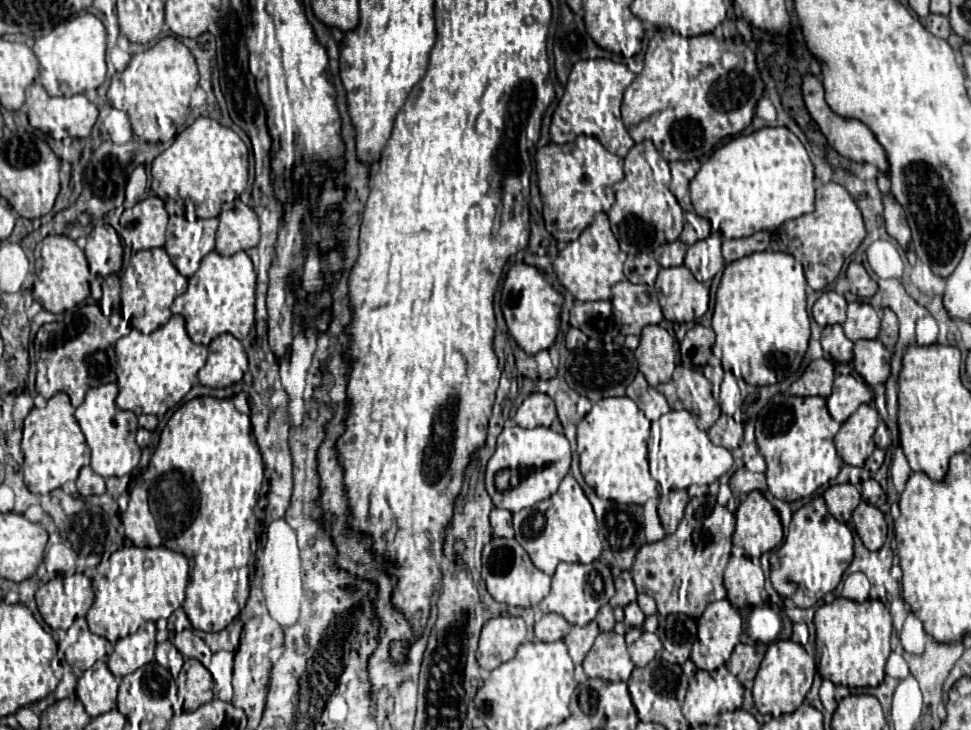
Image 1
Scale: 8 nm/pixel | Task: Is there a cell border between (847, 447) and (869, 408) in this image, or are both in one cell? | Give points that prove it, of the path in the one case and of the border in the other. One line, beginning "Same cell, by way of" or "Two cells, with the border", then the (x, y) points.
Same cell, by way of (862, 429)

